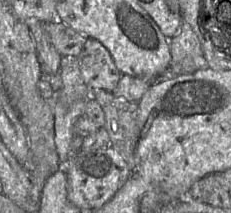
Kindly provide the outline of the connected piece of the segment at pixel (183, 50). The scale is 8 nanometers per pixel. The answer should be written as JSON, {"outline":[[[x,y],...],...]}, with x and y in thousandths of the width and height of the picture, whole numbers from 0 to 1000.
{"outline":[[[792,85],[779,146],[732,192],[749,352],[823,347],[896,315],[866,192]]]}

